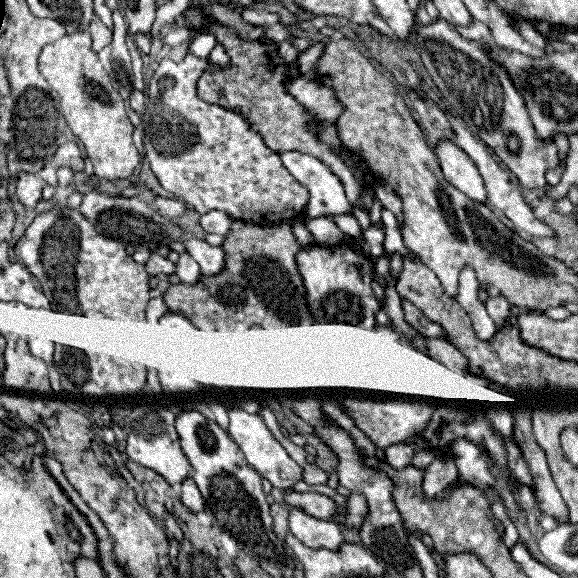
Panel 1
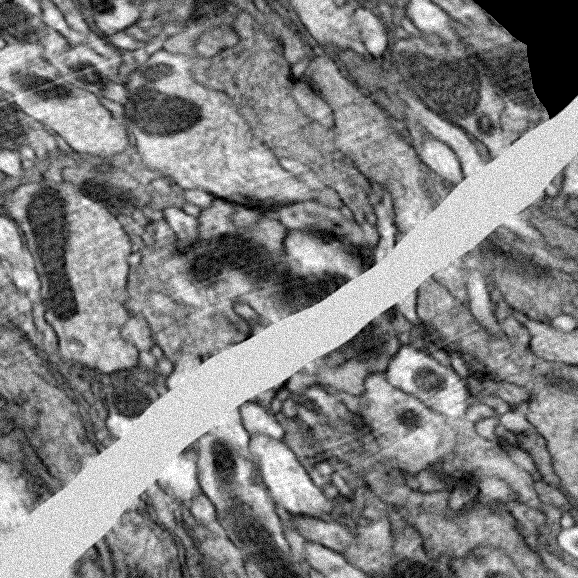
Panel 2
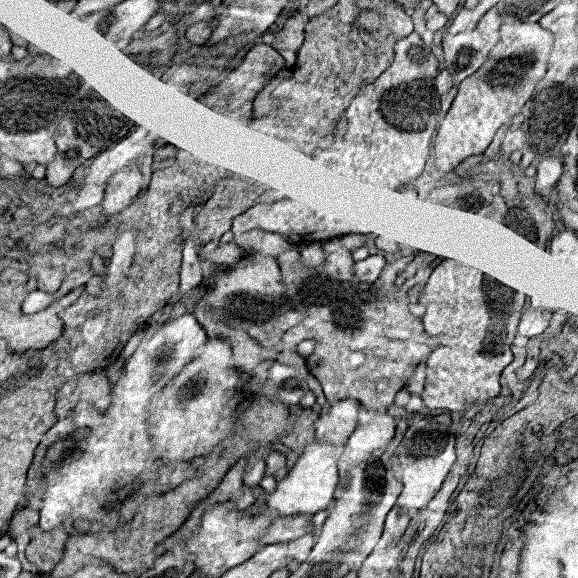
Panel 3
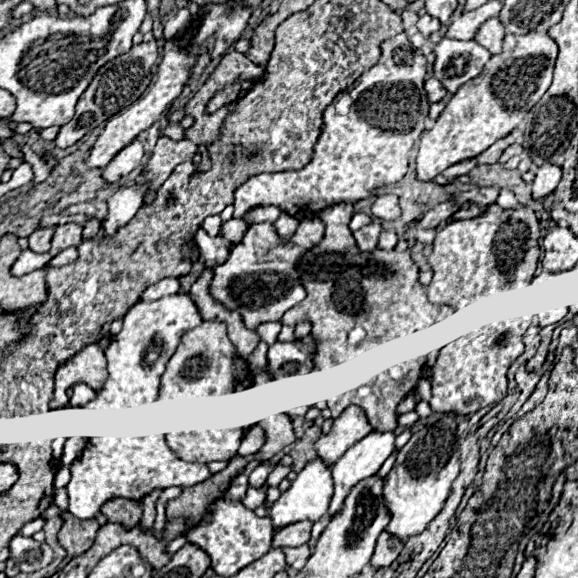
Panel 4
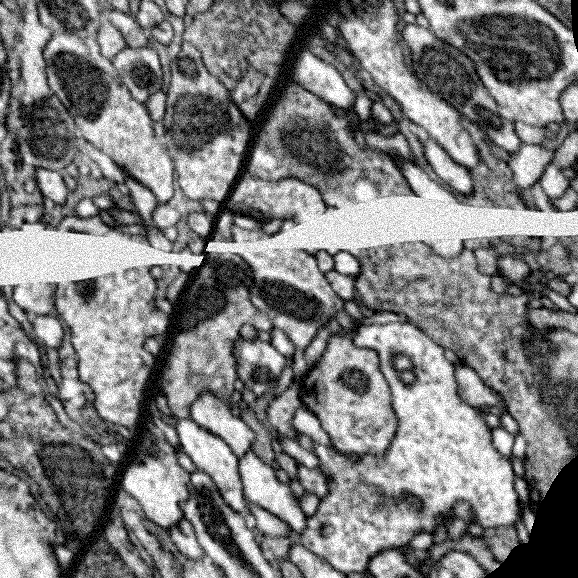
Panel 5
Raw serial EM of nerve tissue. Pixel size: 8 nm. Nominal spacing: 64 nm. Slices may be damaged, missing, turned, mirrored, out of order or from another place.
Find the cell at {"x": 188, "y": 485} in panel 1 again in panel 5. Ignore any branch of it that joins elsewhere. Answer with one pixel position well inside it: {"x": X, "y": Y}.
{"x": 184, "y": 538}

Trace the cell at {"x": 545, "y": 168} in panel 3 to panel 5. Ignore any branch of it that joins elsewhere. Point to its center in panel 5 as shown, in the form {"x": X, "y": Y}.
{"x": 52, "y": 187}

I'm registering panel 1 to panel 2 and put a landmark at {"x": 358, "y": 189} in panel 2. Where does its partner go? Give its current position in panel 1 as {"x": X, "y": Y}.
{"x": 367, "y": 189}

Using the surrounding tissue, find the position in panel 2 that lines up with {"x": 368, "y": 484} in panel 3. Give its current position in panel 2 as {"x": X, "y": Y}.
{"x": 232, "y": 476}

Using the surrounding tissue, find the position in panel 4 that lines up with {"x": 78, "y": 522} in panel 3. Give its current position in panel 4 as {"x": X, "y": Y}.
{"x": 106, "y": 510}

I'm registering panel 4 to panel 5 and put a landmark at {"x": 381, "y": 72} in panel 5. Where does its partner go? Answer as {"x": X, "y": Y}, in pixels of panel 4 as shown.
{"x": 171, "y": 91}

